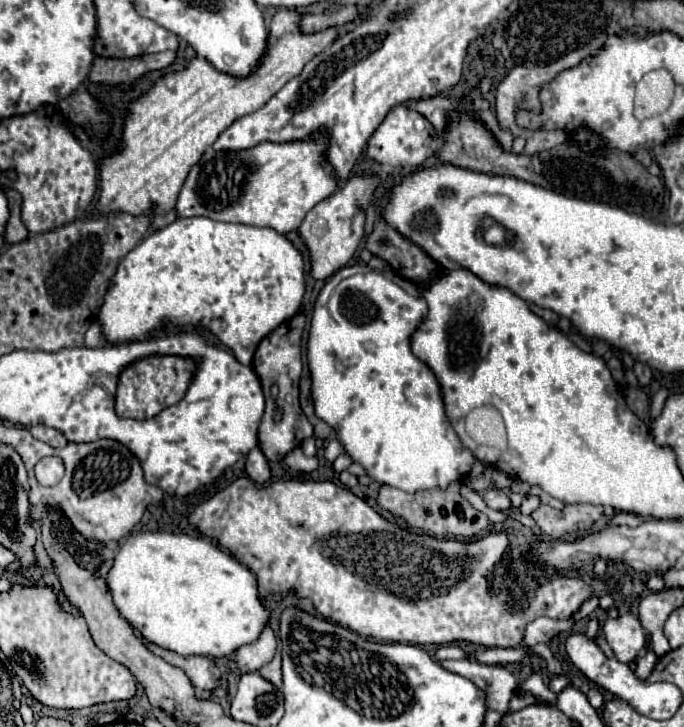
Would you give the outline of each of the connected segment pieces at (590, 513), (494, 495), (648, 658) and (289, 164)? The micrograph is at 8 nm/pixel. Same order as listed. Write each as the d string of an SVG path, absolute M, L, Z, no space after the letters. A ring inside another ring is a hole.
M546 504L538 508L538 526L554 540L572 532L586 532L598 518L602 518L602 506L594 504L568 504L564 510L556 510Z
M490 488L490 490L486 490L484 492L484 502L486 502L486 506L488 508L494 508L494 510L508 510L512 504L510 504L510 500L508 500L508 496L502 492L502 490L498 490L498 488Z
M648 650L646 656L642 656L642 658L636 660L636 676L646 680L650 676L650 672L652 672L652 668L654 668L656 662L658 662L658 656L652 650Z
M326 132L294 142L260 142L246 150L214 152L208 148L184 182L176 204L178 216L206 216L218 222L268 226L280 234L294 232L304 216L338 186L326 162L328 148L330 138Z

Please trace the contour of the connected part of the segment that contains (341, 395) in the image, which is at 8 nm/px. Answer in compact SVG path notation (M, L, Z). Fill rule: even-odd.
M348 266L334 274L322 288L308 332L308 366L312 378L314 412L322 418L342 442L346 454L360 462L366 474L380 486L394 486L408 494L418 490L446 488L452 482L464 482L472 470L474 454L460 442L446 414L440 384L434 372L412 354L410 340L428 314L424 298L414 298L380 272L366 272L362 266ZM324 358L330 358L326 364ZM336 358L338 372L332 372Z

